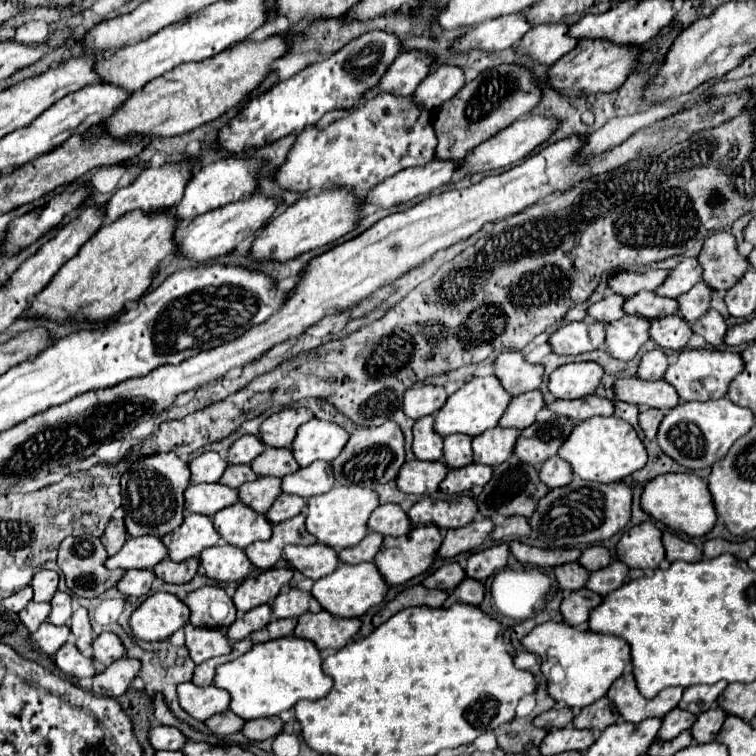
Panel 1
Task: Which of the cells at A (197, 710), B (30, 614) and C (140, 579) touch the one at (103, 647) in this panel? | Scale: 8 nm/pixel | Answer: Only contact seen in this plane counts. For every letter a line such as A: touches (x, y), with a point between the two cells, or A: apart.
A: apart
B: apart
C: apart

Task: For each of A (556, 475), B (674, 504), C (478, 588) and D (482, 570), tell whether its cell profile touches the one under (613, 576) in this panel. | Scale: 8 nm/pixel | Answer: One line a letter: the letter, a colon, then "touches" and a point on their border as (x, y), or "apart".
A: apart
B: apart
C: apart
D: apart

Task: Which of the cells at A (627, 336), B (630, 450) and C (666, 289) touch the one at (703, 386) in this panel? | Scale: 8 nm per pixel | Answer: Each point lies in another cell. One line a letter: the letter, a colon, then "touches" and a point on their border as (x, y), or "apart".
A: apart
B: apart
C: apart

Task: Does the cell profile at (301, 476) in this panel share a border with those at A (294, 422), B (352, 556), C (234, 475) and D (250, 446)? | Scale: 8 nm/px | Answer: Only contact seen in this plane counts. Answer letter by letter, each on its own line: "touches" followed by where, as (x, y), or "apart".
A: apart
B: apart
C: apart
D: apart

